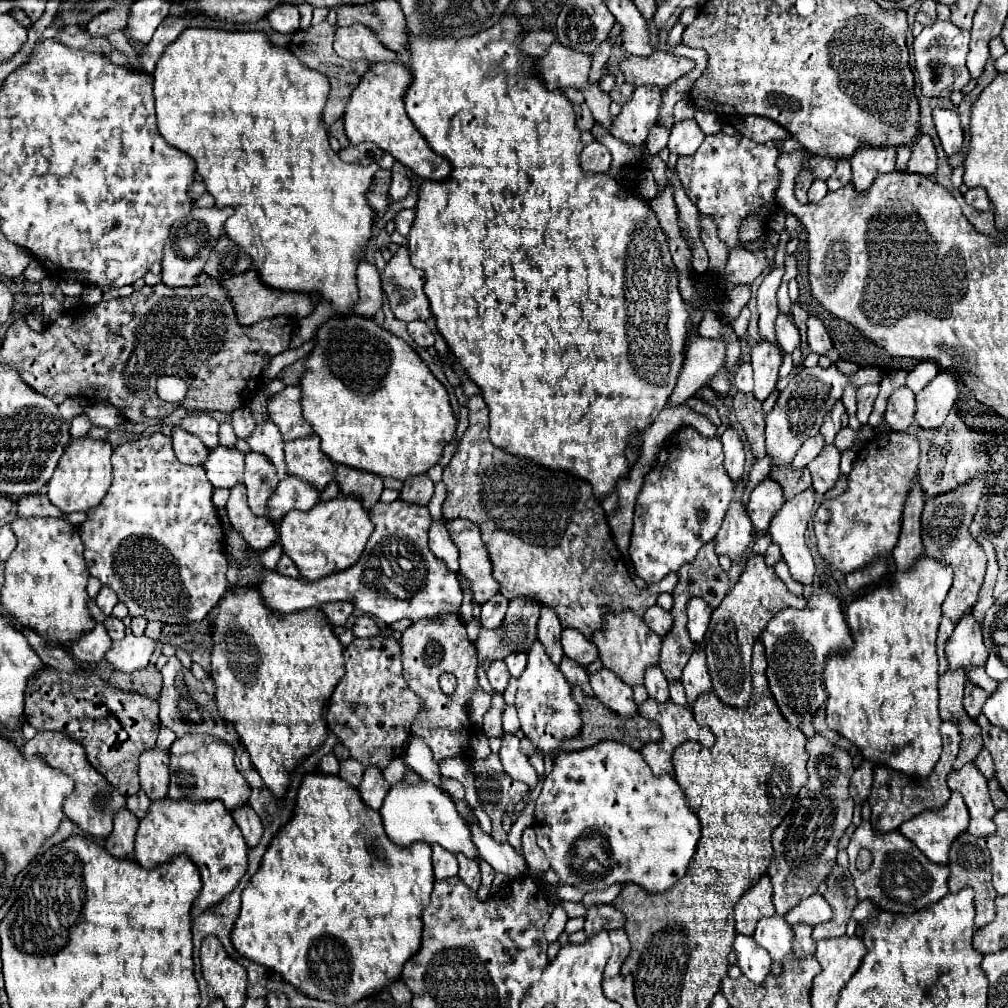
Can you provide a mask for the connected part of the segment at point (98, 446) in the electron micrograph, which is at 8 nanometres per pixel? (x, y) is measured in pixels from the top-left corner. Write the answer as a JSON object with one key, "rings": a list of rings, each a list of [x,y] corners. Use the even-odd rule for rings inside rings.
{"rings":[[[79,437],[73,439],[67,445],[67,451],[61,455],[59,465],[47,483],[47,497],[49,501],[59,507],[63,513],[73,513],[73,511],[89,511],[97,507],[97,503],[105,497],[107,489],[111,487],[111,477],[113,477],[113,467],[111,467],[111,445],[105,439],[93,439],[93,437]]]}

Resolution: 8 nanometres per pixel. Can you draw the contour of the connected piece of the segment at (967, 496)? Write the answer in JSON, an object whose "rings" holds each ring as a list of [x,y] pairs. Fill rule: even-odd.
{"rings":[[[971,479],[963,483],[963,487],[957,487],[955,491],[947,491],[943,495],[937,495],[935,499],[927,499],[921,515],[921,535],[923,535],[925,555],[949,563],[955,571],[953,585],[943,603],[943,615],[947,615],[953,623],[957,623],[965,613],[971,611],[985,577],[985,553],[969,533],[969,525],[985,493],[987,493],[987,485],[981,479]]]}

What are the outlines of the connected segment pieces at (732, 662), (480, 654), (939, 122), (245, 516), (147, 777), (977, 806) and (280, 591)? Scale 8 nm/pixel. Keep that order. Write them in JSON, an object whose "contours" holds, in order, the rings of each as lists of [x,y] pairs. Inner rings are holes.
{"contours":[[[[749,555],[739,581],[725,595],[723,603],[713,611],[707,635],[701,643],[707,653],[713,691],[723,703],[731,707],[747,707],[751,695],[751,649],[755,639],[761,635],[761,631],[775,613],[787,607],[803,609],[805,605],[807,599],[803,595],[793,595],[787,585],[777,577],[775,569],[765,563],[763,555]]],[[[511,599],[503,625],[489,633],[483,633],[483,629],[479,631],[479,637],[475,639],[477,665],[505,659],[513,651],[527,651],[537,637],[539,611],[541,603],[535,603],[535,599]]],[[[933,109],[933,123],[945,155],[957,153],[963,145],[963,129],[959,123],[959,115],[949,109]]],[[[237,483],[237,487],[229,489],[231,495],[227,499],[227,515],[231,525],[245,537],[245,541],[253,549],[267,549],[273,545],[277,533],[273,523],[267,517],[257,517],[247,507],[247,491],[243,483]]],[[[153,747],[139,757],[141,789],[149,799],[163,799],[169,787],[169,751]]],[[[967,763],[961,769],[953,769],[951,775],[947,775],[947,783],[951,791],[959,791],[965,799],[965,805],[969,809],[969,833],[977,837],[987,837],[995,831],[995,825],[991,817],[995,815],[993,801],[989,797],[987,779],[983,773],[975,767],[975,763]]],[[[397,499],[393,503],[379,501],[369,515],[375,531],[353,567],[331,573],[317,581],[293,579],[279,575],[277,571],[267,571],[257,585],[267,607],[279,613],[293,613],[309,607],[321,607],[331,601],[351,601],[357,609],[369,617],[385,621],[387,625],[399,619],[419,621],[447,611],[459,613],[463,593],[457,575],[449,571],[449,567],[443,567],[443,563],[435,559],[427,545],[427,533],[431,525],[429,509]]]]}

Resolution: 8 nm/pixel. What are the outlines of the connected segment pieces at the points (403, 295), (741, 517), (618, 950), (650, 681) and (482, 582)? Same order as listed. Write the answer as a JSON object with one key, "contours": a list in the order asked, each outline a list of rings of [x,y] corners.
{"contours":[[[[399,245],[397,253],[385,265],[381,273],[383,291],[389,297],[391,311],[403,321],[427,321],[431,317],[429,299],[425,297],[423,285],[425,275],[411,263],[411,253],[407,245]]],[[[733,481],[735,491],[733,491],[733,501],[731,507],[725,515],[725,521],[717,533],[717,553],[719,555],[729,555],[735,561],[743,555],[751,541],[751,521],[743,509],[743,493],[745,493],[745,481]]],[[[619,929],[619,931],[609,931],[609,939],[611,939],[611,943],[613,943],[613,953],[611,953],[609,961],[607,961],[605,975],[607,975],[607,977],[613,977],[613,975],[619,973],[625,957],[629,955],[629,939],[627,939],[627,935],[625,935],[623,929]]],[[[659,665],[647,669],[647,675],[645,675],[645,681],[643,683],[645,683],[647,691],[649,691],[649,697],[657,699],[659,703],[665,703],[669,699],[667,679],[665,679],[665,675],[663,675],[663,671],[661,671]]],[[[451,519],[447,531],[459,549],[459,571],[471,581],[475,601],[483,605],[499,591],[499,583],[493,579],[493,565],[479,527],[469,519]]]]}

